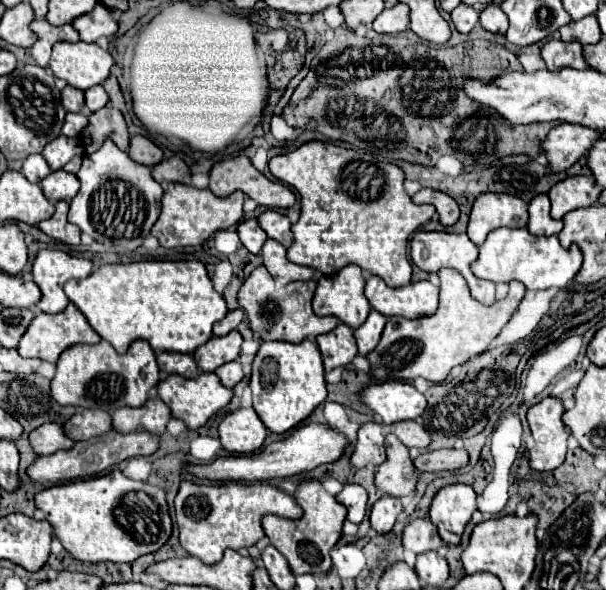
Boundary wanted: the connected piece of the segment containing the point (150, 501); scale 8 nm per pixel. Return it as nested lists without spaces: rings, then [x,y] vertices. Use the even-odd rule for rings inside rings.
[[[111,470],[103,476],[45,488],[35,496],[35,504],[45,514],[45,520],[53,526],[53,532],[61,540],[63,548],[73,558],[83,562],[133,562],[143,554],[159,550],[171,536],[171,518],[167,512],[165,492],[157,486],[135,482],[123,476],[121,470]]]

